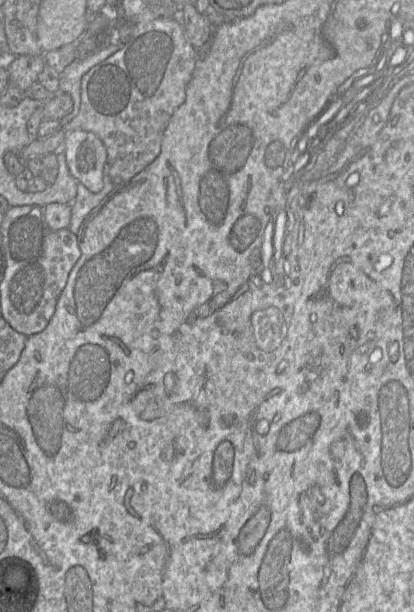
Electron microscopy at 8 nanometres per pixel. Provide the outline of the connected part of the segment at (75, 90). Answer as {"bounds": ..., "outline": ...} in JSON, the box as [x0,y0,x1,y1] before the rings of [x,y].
{"bounds":[59,44,124,126],"outline":[[[124,44],[108,45],[84,59],[75,59],[59,75],[59,91],[68,93],[73,101],[73,108],[69,114],[64,116],[60,122],[61,126],[74,119],[80,109],[81,104],[81,80],[82,77],[94,66],[101,63],[109,56],[122,48]]]}

